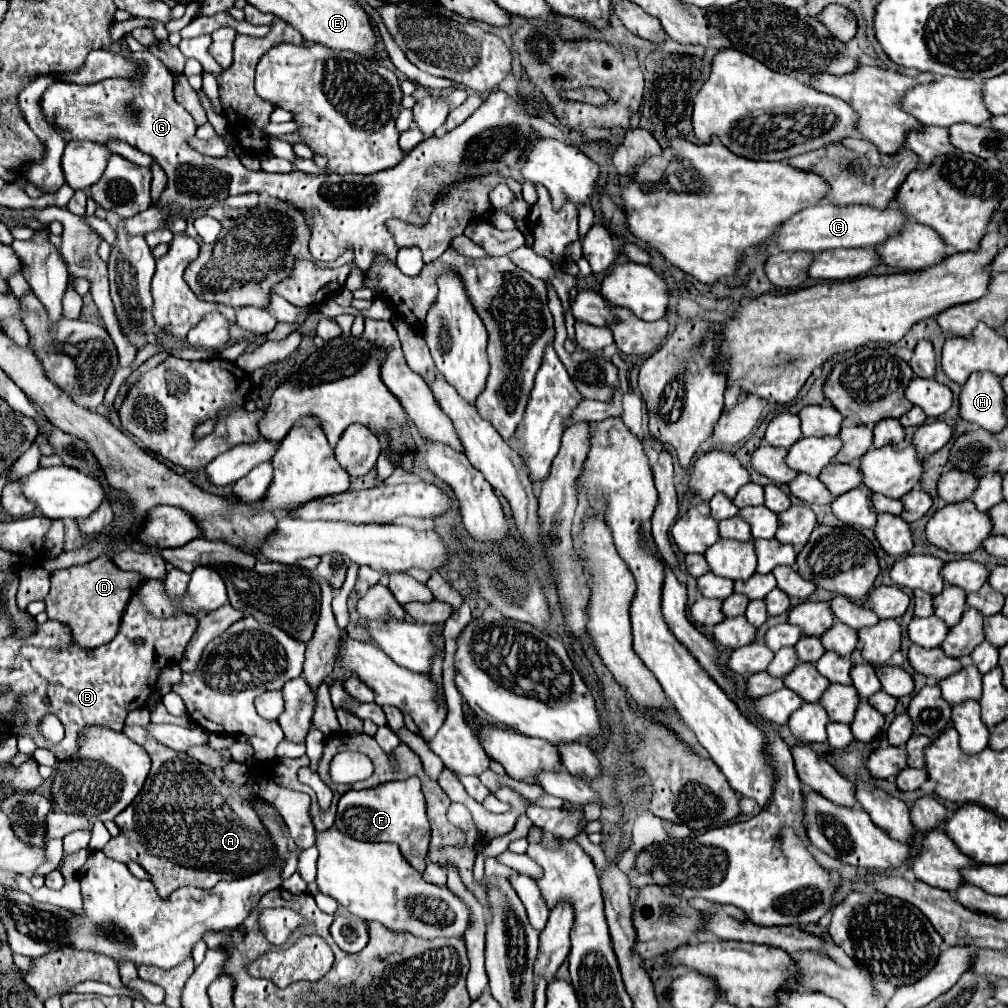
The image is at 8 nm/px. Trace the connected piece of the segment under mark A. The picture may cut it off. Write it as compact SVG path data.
M128 726L124 734L140 744L152 758L152 770L146 778L142 792L132 800L132 804L122 812L122 816L130 816L132 820L132 838L120 834L112 838L102 852L114 860L130 862L136 860L150 876L156 886L160 898L168 898L174 890L182 886L196 886L196 888L212 888L220 880L236 880L246 874L254 874L262 868L274 864L276 848L272 844L270 834L262 826L258 814L252 806L232 788L228 788L208 766L188 758L184 752L176 752L168 746L160 746L154 738L148 738L146 728L142 726Z

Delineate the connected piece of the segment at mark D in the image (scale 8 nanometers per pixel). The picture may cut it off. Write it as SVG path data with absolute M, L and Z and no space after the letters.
M98 556L82 566L70 566L52 574L50 594L44 598L46 614L50 620L58 620L70 626L74 642L82 648L96 648L108 644L120 628L126 604L134 596L142 582L138 572L122 572L106 556Z

